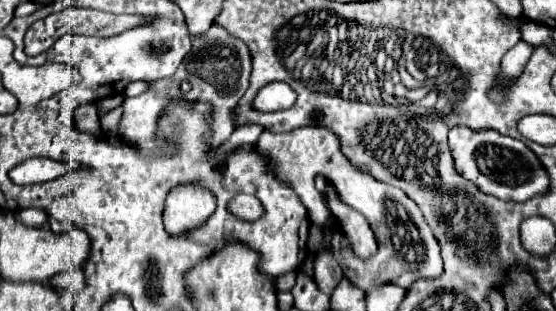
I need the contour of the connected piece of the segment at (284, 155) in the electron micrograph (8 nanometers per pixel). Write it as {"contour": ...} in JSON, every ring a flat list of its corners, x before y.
{"contour":[[315,124,297,128,287,134,273,134,264,130,258,139,257,151,269,160,269,168,273,170,273,174,295,190,302,204,305,200,303,205,311,225,323,226,331,216,323,195,315,188,315,176,319,174,329,180,329,184,333,184,341,202,361,212,369,220,369,226,377,240,377,254,369,260,361,260,353,254,350,242,342,232,335,232,332,236,333,256,341,267,343,276,351,284,355,284,363,292,369,292,373,290,373,286,379,284,397,284,399,288,407,290,419,278,433,278,441,274,443,262,439,256,437,240,425,224,417,204,409,200,403,190,379,182,373,176,353,168,353,164,349,164,349,160,341,154,339,140,333,132]]}

